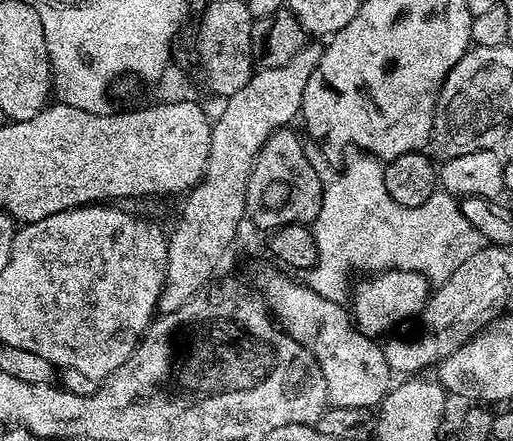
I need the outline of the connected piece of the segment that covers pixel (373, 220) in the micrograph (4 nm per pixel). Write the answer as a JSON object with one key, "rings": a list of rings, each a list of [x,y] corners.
{"rings":[[[303,140],[303,155],[315,167],[323,191],[319,215],[311,222],[317,262],[308,270],[307,284],[323,299],[344,302],[350,296],[351,285],[345,282],[349,269],[366,269],[369,275],[386,269],[415,271],[436,287],[447,283],[459,263],[467,263],[475,251],[483,248],[481,233],[463,219],[458,198],[452,193],[438,191],[419,207],[403,207],[403,203],[395,203],[387,195],[385,165],[378,158],[362,156],[362,161],[340,173],[321,149],[318,142]]]}

